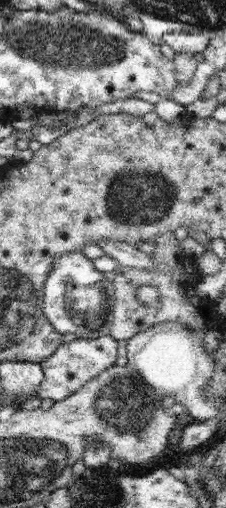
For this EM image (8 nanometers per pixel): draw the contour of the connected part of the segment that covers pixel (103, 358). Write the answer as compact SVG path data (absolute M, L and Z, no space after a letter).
M111 334L98 338L81 337L75 341L62 342L52 356L41 362L45 377L37 388L36 396L40 400L54 400L56 403L64 401L65 398L72 396L98 374L116 366L118 348L120 348L118 340Z

